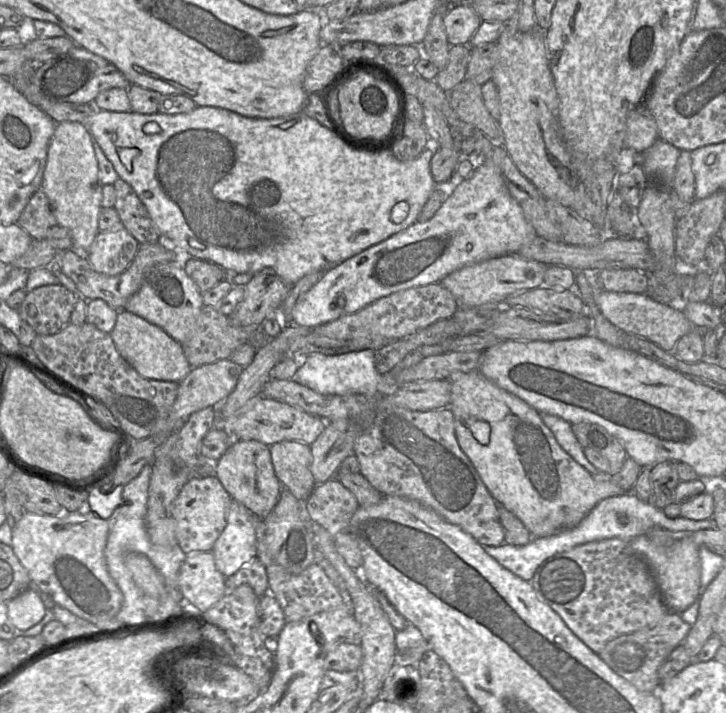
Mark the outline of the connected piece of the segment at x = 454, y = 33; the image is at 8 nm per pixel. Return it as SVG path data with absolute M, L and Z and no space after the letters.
M450 6L443 24L450 45L469 45L482 19L471 6Z

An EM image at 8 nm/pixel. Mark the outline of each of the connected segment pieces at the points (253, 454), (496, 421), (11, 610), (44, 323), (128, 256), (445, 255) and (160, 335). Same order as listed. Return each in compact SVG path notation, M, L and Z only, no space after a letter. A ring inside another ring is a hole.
M236 440L216 463L215 476L220 480L232 500L244 505L259 519L265 519L274 509L283 489L278 480L270 448L255 440Z
M478 370L454 372L447 379L451 384L448 408L453 413L455 434L461 450L469 458L486 488L498 503L513 513L532 538L552 536L575 527L601 500L626 492L611 477L595 480L558 444L543 423L540 413L526 402L498 387Z
M28 588L7 602L7 616L20 631L38 624L46 614L40 596L33 588Z
M45 285L27 293L18 309L20 317L29 324L39 335L53 335L70 323L70 315L76 304L76 297L66 287Z
M123 227L99 232L92 242L86 259L98 273L116 276L133 261L140 244Z
M484 161L475 168L470 177L455 186L451 195L431 219L425 222L416 221L408 228L326 271L323 277L297 300L290 315L291 324L314 327L354 314L392 293L440 283L448 274L466 265L515 254L536 236L522 208L511 196L499 169L491 161Z
M125 309L118 310L110 336L122 358L144 378L181 382L192 370L182 344L161 327Z

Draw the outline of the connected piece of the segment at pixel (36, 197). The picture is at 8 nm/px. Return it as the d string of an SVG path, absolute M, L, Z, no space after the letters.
M41 188L31 196L15 224L24 229L33 240L44 240L48 231L57 225L48 198Z

